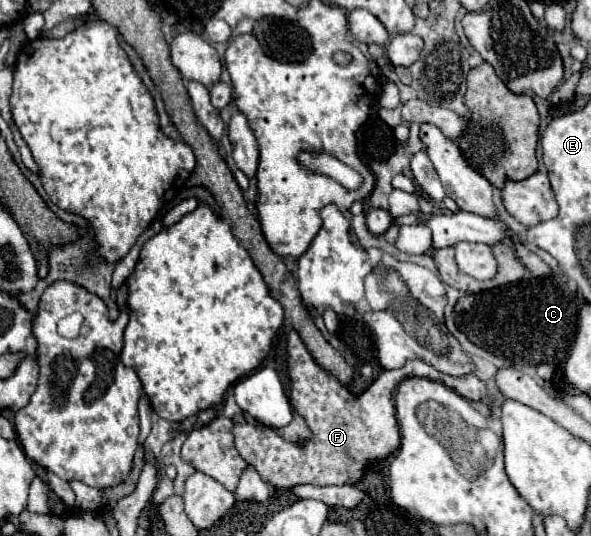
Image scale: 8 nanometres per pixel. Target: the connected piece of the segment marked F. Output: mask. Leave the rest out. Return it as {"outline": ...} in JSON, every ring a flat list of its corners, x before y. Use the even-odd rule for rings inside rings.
{"outline":[[295,330,289,332,287,352,291,378,291,406,307,422,311,438,305,442,287,442,273,428,261,424,237,424,233,430,235,448,239,450,243,460,247,464,253,464,261,478,275,488,293,488,299,484,355,484,357,478,363,476,365,464,369,460,381,460,393,454,401,444,399,426,395,418,393,390,403,382,403,378,417,376,441,382,467,400,485,400,489,396,485,384,477,376,453,378,437,372,423,360,409,360,399,370,381,372,381,376,359,398,355,398,331,372,323,370,313,360]]}

